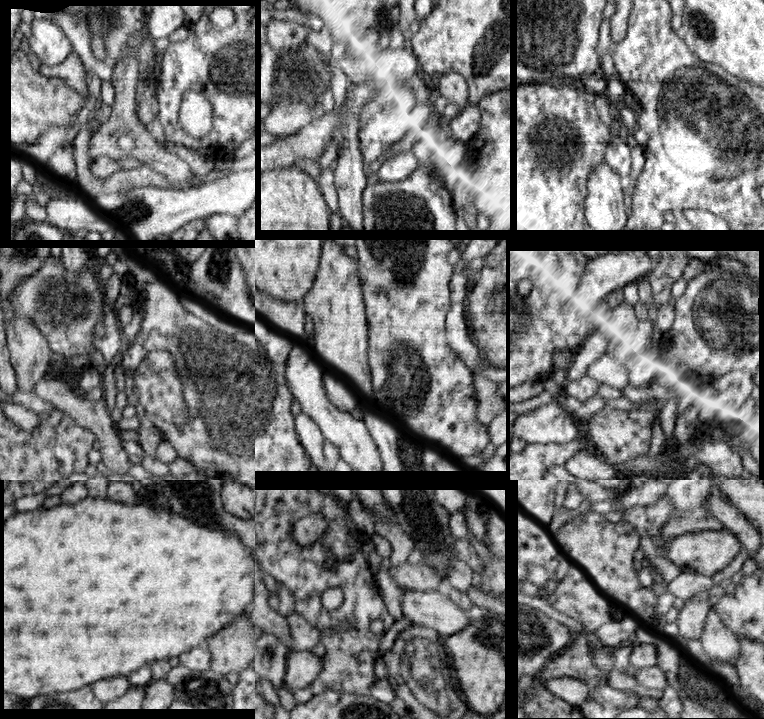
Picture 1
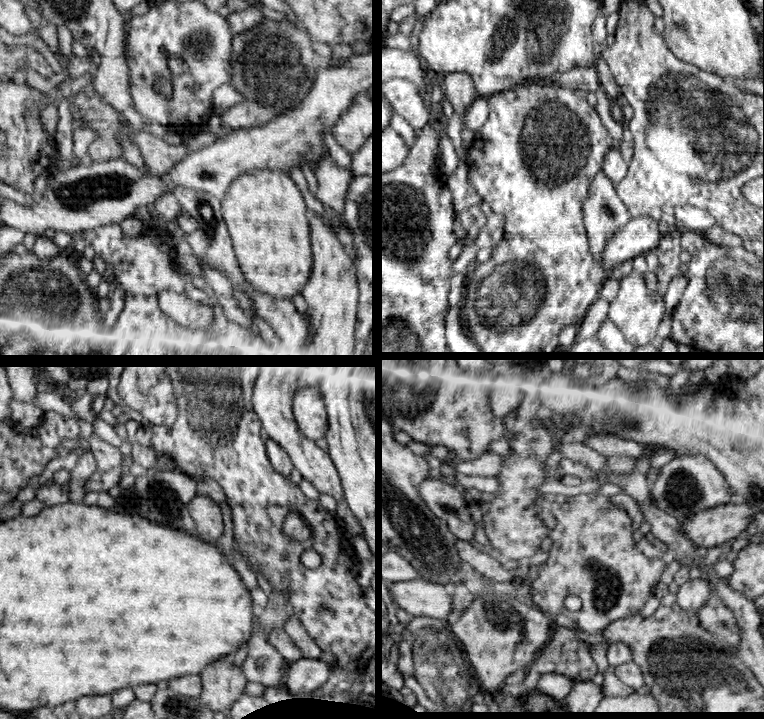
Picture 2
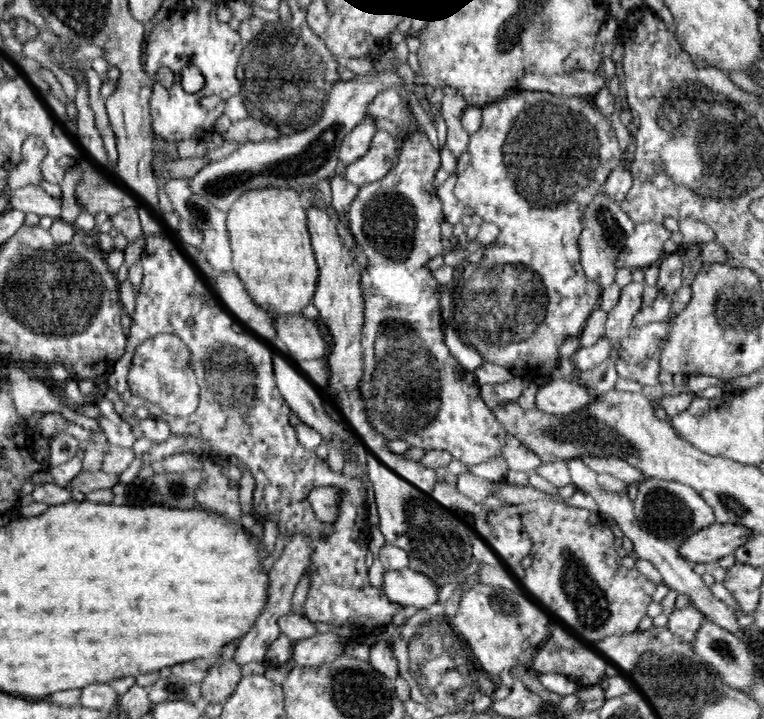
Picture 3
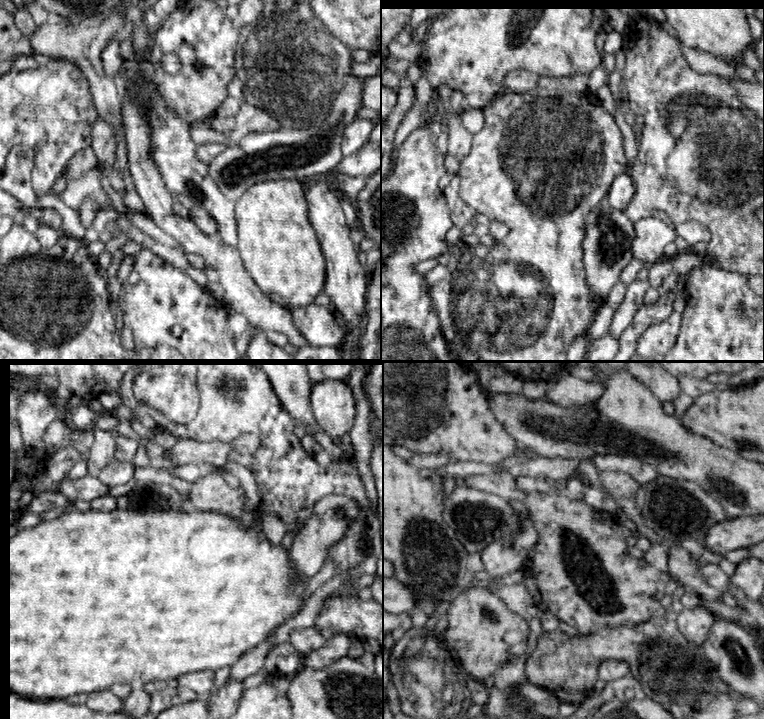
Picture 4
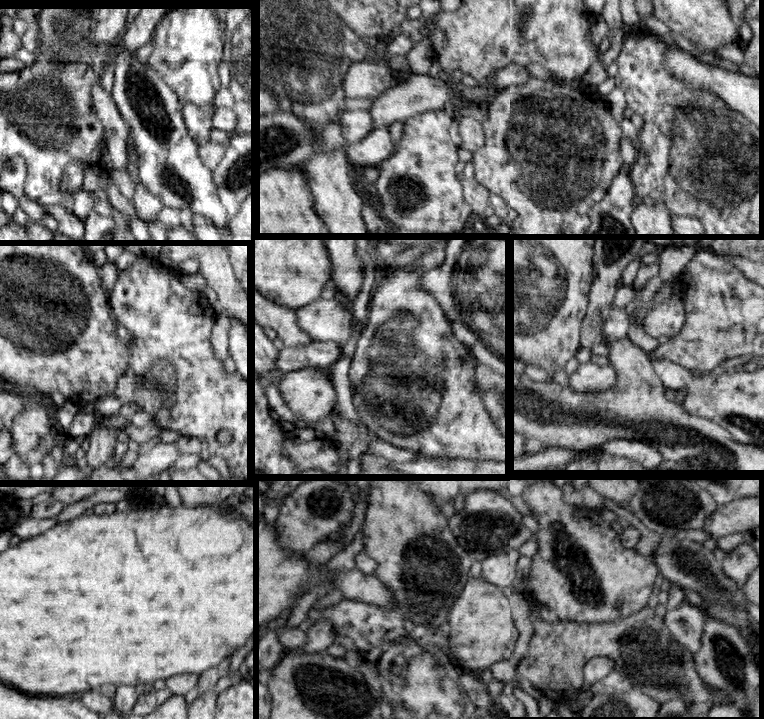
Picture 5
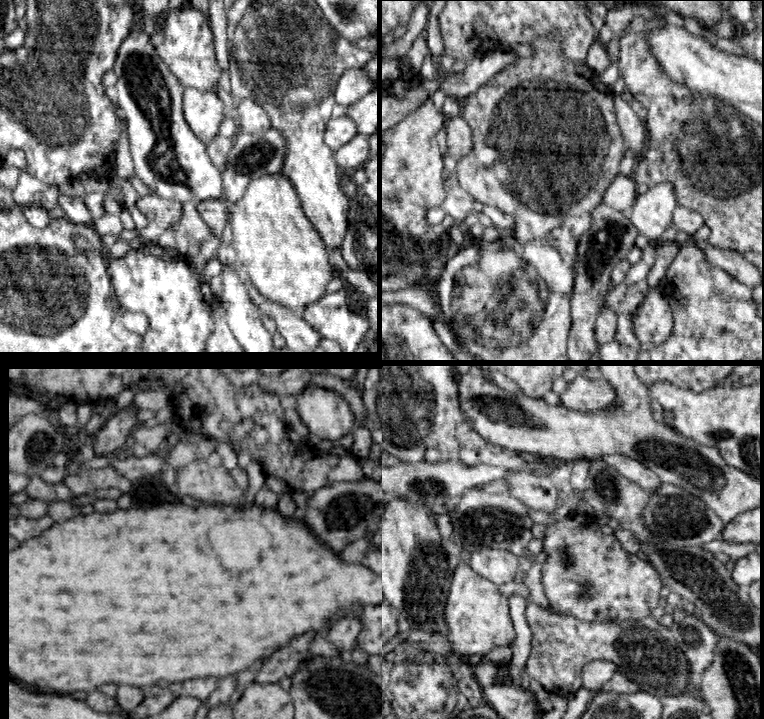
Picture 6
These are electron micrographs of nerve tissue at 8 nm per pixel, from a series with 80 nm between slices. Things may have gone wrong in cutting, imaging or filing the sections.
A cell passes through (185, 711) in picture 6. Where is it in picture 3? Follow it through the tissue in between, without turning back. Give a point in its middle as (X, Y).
(172, 714)

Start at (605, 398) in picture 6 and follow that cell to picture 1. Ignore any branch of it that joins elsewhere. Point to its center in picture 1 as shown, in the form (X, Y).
(550, 425)

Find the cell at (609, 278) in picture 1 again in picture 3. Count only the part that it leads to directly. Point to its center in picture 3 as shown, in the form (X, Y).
(644, 249)

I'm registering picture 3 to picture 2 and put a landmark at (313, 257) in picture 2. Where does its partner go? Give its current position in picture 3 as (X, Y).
(317, 265)

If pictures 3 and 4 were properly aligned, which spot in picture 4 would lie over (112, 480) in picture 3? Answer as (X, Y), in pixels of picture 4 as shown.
(117, 490)

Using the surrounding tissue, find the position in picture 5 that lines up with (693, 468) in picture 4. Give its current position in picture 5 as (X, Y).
(694, 449)

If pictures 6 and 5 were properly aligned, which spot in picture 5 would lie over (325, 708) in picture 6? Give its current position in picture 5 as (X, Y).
(303, 700)

